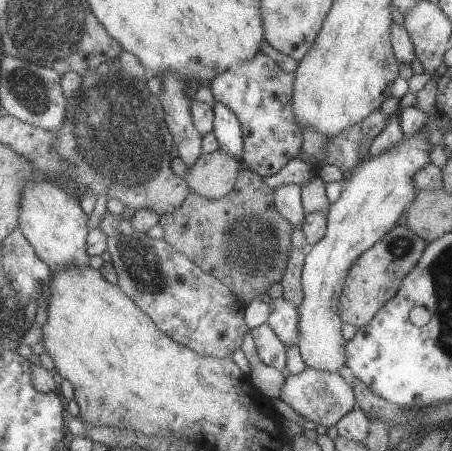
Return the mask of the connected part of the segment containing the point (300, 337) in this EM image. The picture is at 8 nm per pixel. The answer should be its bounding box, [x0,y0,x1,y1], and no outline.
[296,126,433,375]

